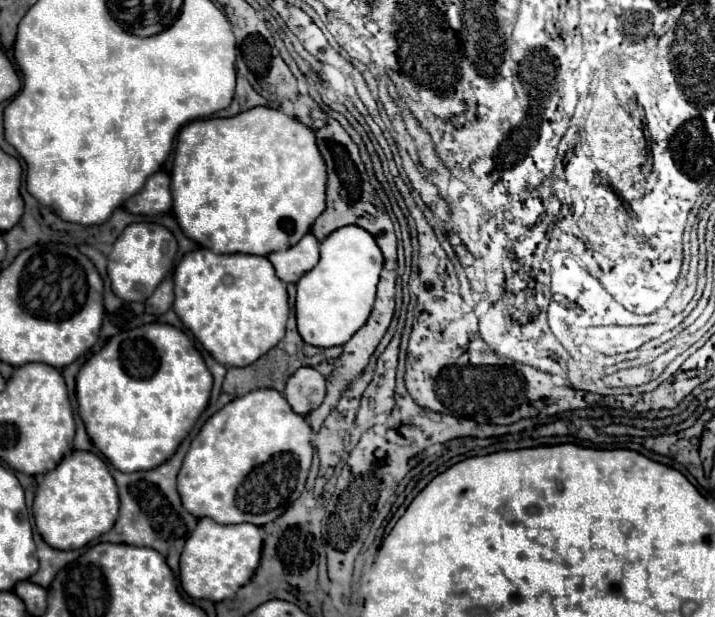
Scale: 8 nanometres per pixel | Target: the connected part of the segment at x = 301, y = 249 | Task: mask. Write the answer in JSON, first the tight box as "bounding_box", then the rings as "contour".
{"bounding_box":[267,232,319,282],"contour":[[[307,232],[303,240],[287,250],[267,256],[283,282],[297,282],[303,272],[311,270],[319,260],[319,240]]]}

